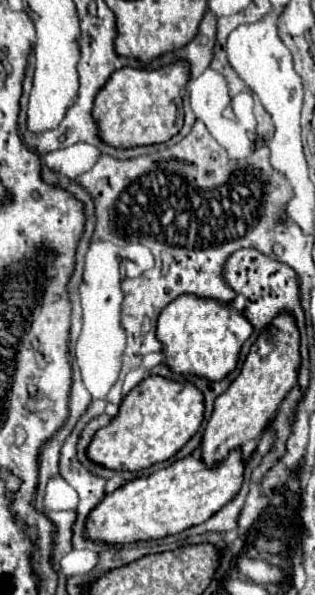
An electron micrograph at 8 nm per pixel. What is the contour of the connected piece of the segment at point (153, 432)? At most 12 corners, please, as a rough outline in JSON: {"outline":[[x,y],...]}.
{"outline":[[148,376],[86,454],[110,470],[174,456],[200,428],[188,382]]}

